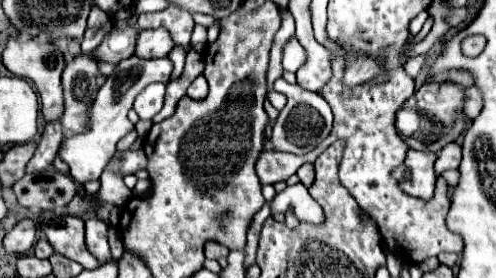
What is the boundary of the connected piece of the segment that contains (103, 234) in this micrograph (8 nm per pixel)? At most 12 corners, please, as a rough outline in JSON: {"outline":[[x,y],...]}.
{"outline":[[97,217],[85,219],[87,247],[99,261],[111,259],[107,229]]}

